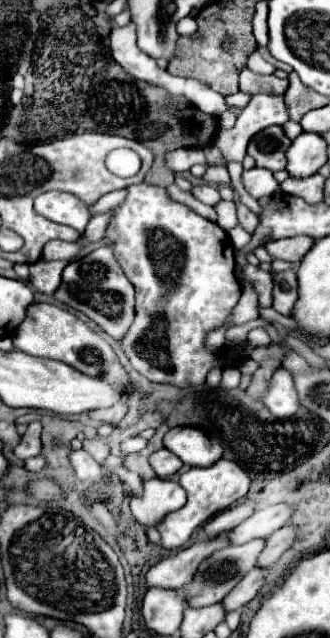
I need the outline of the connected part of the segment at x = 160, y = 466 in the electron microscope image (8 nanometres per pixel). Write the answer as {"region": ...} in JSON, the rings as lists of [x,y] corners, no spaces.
{"region":[[[167,449],[155,451],[155,453],[149,457],[149,463],[151,463],[151,467],[153,467],[153,471],[157,473],[159,479],[169,479],[169,477],[173,477],[173,475],[183,467],[181,459],[175,457],[175,455],[173,455],[171,451],[167,451]]]}

